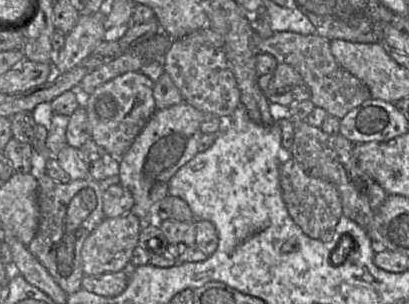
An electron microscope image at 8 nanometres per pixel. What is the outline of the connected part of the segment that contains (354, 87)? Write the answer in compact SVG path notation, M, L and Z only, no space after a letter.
M282 31L273 33L269 38L262 38L254 32L252 43L258 52L271 54L279 64L292 66L310 89L310 101L328 115L341 120L351 110L371 98L368 87L337 63L331 53L330 40L318 34L303 35Z

